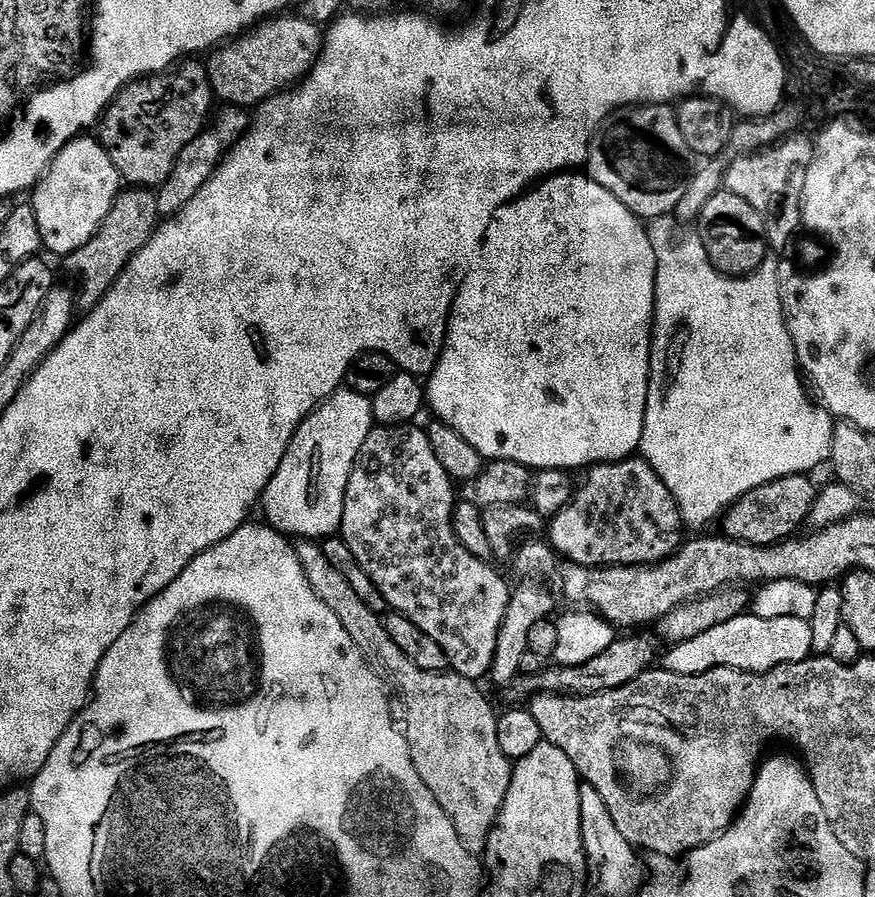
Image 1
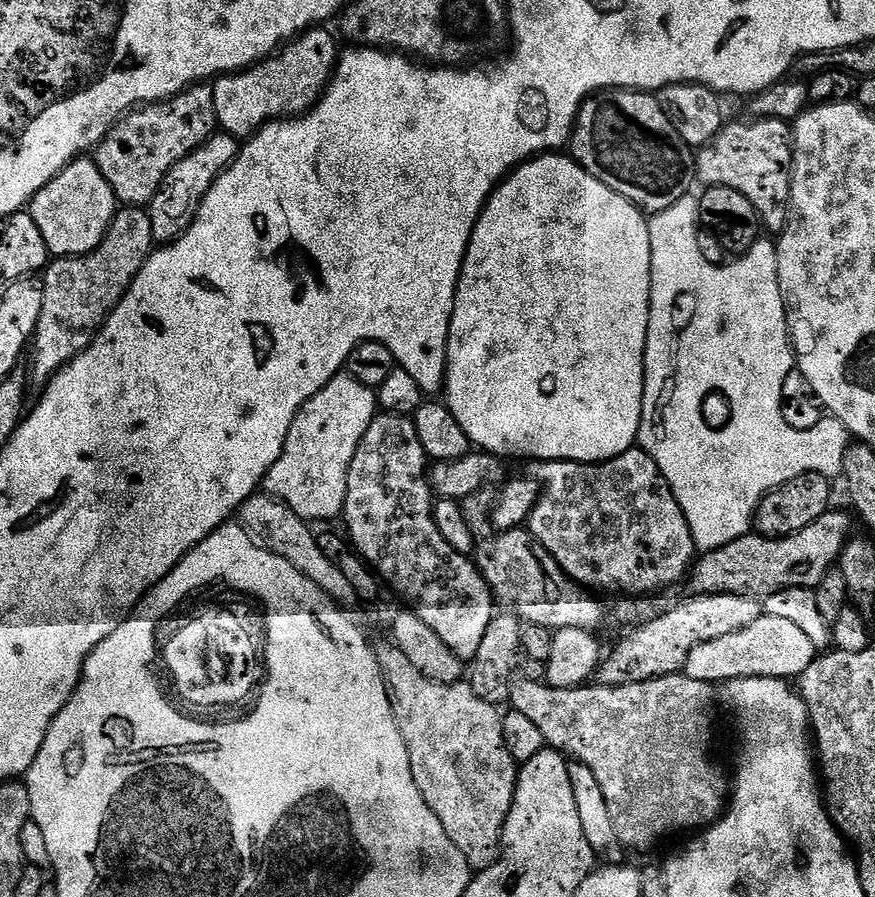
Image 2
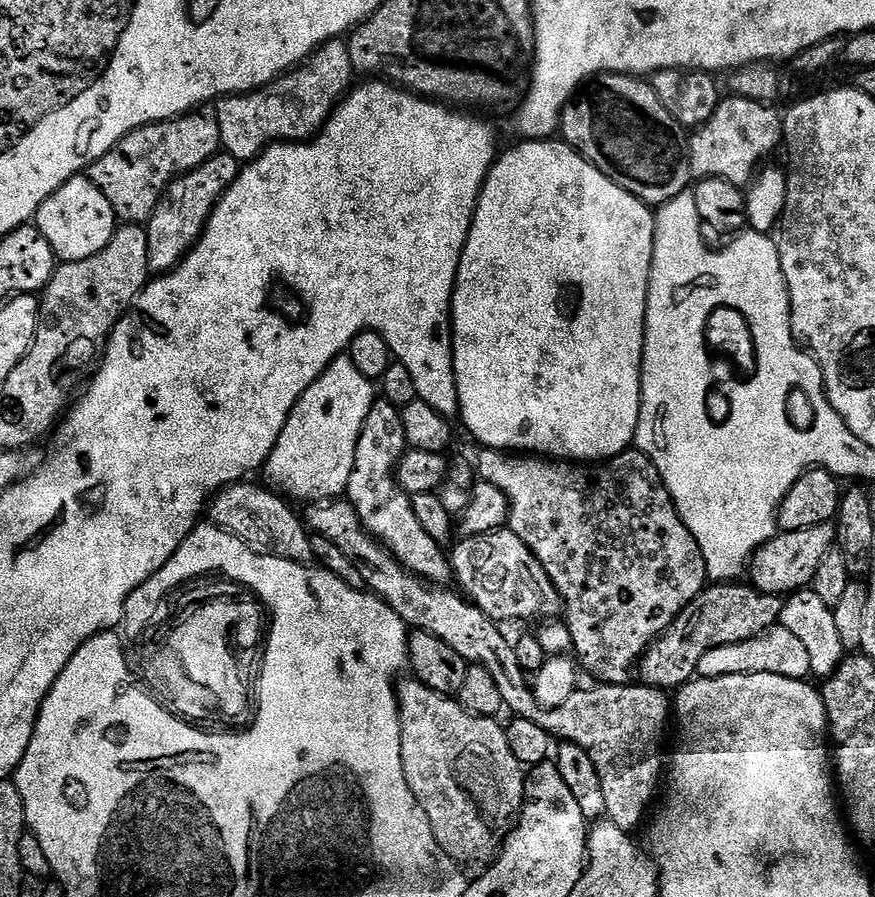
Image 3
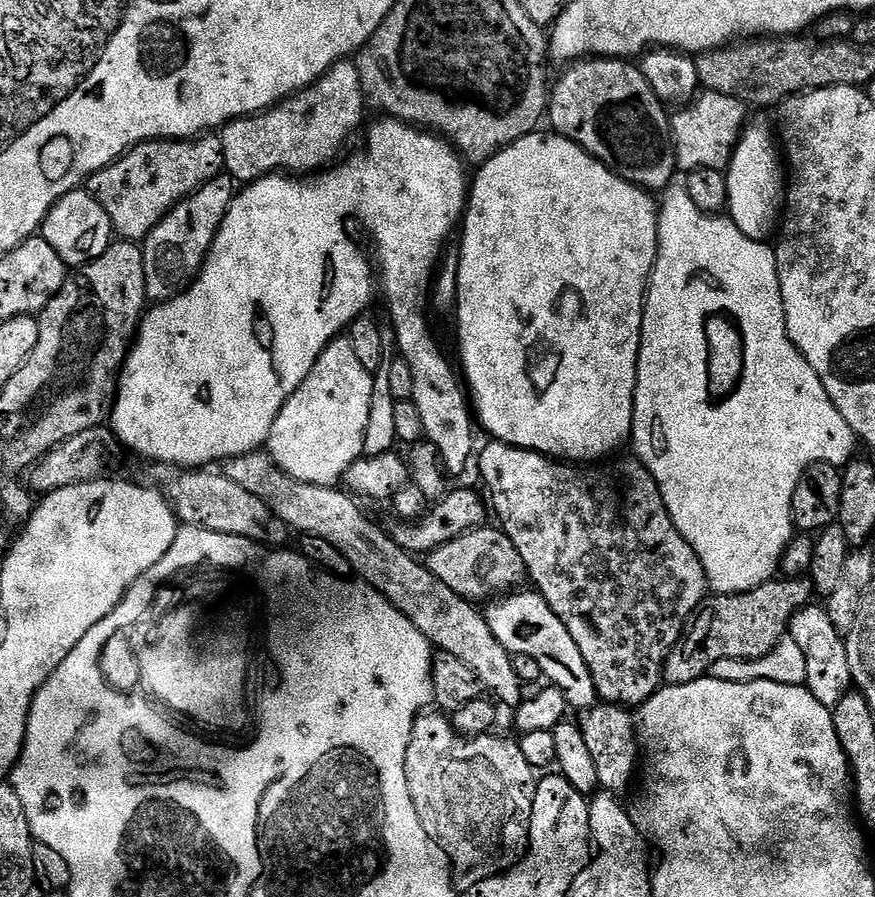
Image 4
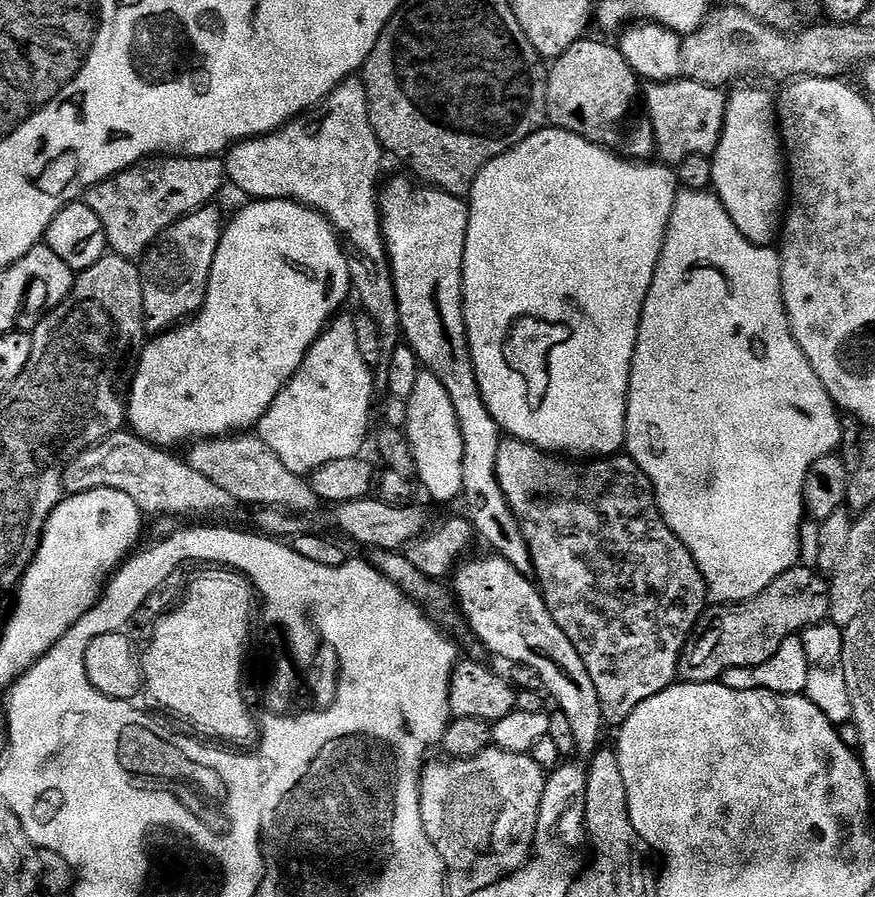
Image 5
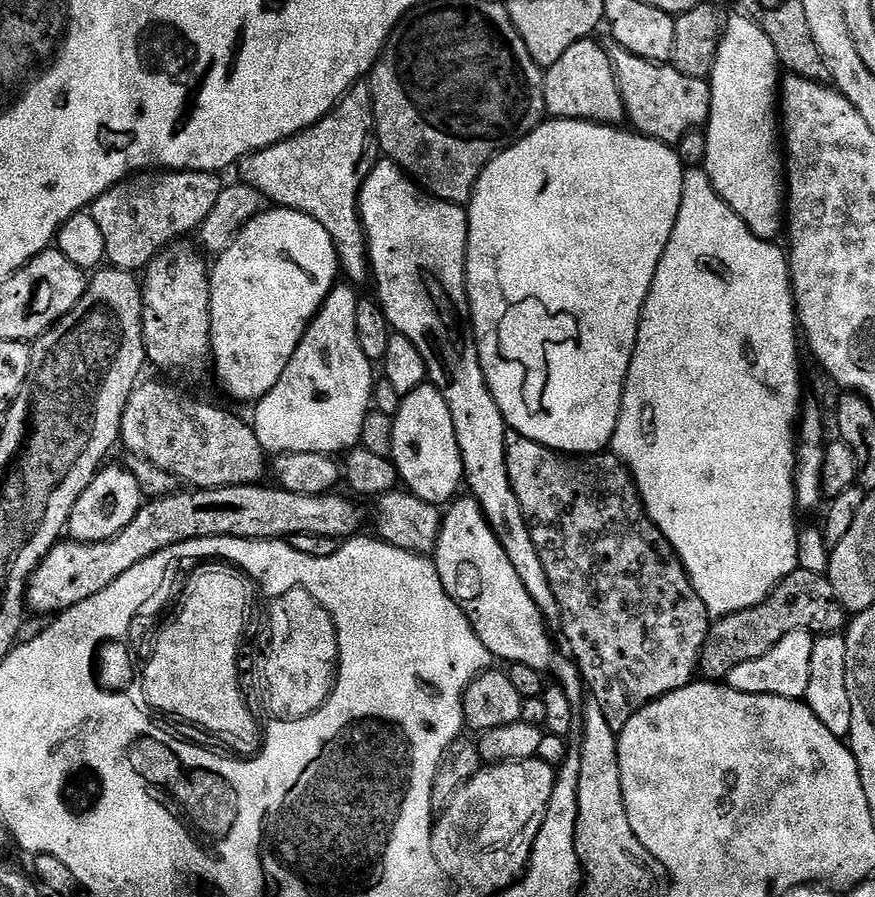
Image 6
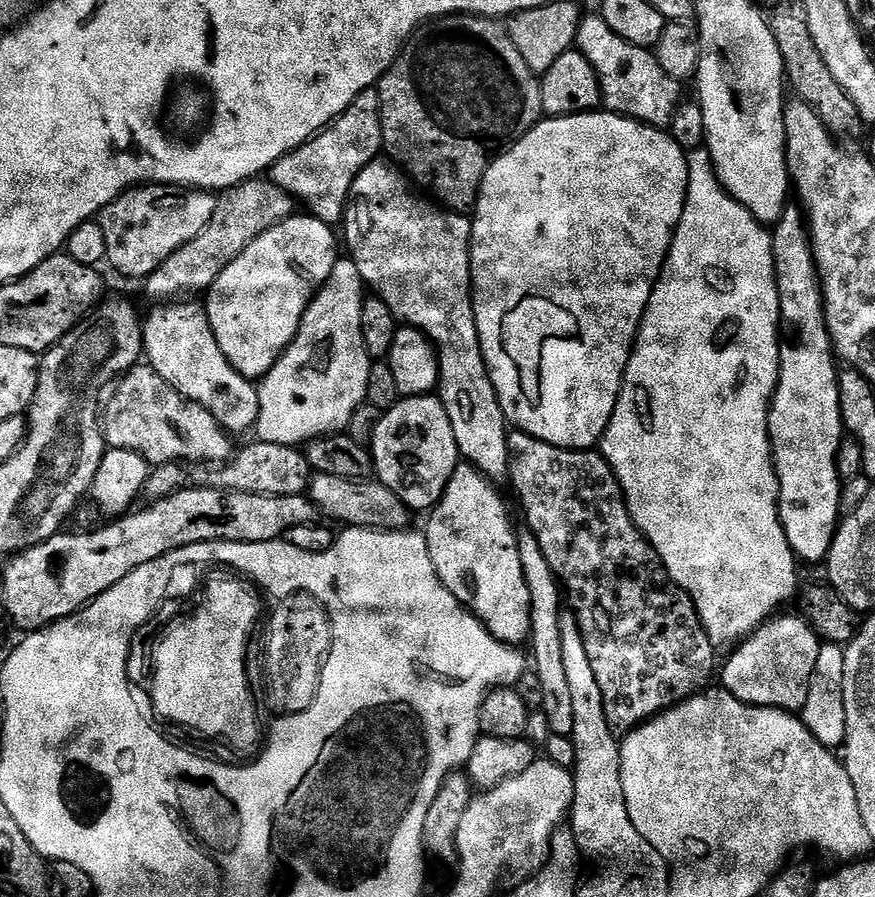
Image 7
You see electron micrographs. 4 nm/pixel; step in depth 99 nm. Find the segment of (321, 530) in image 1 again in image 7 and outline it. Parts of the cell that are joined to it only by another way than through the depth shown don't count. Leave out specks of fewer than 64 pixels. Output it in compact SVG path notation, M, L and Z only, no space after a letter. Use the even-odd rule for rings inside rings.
M350 258L337 259L334 270L330 274L330 278L323 284L320 291L313 298L311 306L304 311L304 317L300 323L298 334L290 342L290 346L278 358L278 362L274 362L274 366L259 381L258 391L260 393L260 405L258 406L258 418L256 419L255 435L260 440L265 440L271 444L291 444L293 446L307 445L310 440L317 440L319 436L331 436L340 434L348 427L348 423L354 417L354 412L358 410L361 404L368 399L366 394L366 382L370 382L370 370L374 363L371 356L368 355L366 346L362 342L362 302L366 299L366 285L362 274L358 274L358 266L354 266L354 262Z

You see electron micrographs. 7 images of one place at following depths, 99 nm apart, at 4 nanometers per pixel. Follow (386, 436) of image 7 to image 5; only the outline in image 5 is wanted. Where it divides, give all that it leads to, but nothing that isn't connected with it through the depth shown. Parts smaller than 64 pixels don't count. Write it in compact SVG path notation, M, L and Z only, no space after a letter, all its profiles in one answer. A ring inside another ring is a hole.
M426 370L418 374L414 390L407 398L408 417L406 433L410 450L416 462L415 479L440 504L459 501L462 496L462 430L458 426L458 414L454 414L454 402L446 394L446 386Z

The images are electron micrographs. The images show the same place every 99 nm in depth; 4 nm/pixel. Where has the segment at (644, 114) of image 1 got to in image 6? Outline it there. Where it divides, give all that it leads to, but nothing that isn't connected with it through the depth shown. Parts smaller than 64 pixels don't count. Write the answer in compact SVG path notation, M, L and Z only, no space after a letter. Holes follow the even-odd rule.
M589 38L574 42L554 66L544 72L544 111L558 120L589 120L591 124L620 126L625 123L624 103L607 51Z

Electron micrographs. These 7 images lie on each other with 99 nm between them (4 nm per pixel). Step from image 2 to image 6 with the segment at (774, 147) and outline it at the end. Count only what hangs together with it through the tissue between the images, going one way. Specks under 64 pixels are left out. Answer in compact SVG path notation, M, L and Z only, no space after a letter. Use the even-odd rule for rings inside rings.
M613 43L611 47L607 49L608 60L622 94L627 123L635 131L676 146L687 132L707 125L712 101L712 86L707 79L690 78L673 68L671 63L651 64L646 58L632 56L630 50L620 44Z

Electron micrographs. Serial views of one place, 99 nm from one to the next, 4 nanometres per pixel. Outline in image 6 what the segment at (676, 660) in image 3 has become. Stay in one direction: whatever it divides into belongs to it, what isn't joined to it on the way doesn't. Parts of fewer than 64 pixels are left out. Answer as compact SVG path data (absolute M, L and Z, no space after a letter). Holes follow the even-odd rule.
M797 567L796 571L791 572L758 606L719 617L709 627L708 637L700 652L698 669L705 681L723 681L730 670L734 670L734 666L742 666L742 662L754 662L754 658L762 658L762 654L774 650L774 646L778 646L786 634L836 634L845 627L845 610L838 602L834 586L830 586L827 575L820 573L819 576L804 567Z

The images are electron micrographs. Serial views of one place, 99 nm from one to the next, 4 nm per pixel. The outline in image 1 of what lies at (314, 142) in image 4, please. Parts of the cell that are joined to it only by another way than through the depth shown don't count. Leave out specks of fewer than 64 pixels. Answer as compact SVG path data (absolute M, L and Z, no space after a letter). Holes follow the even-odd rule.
M281 14L260 21L242 36L235 37L215 49L207 57L208 76L212 79L212 94L225 105L255 109L277 92L286 92L301 83L312 71L324 46L324 32L303 14Z

